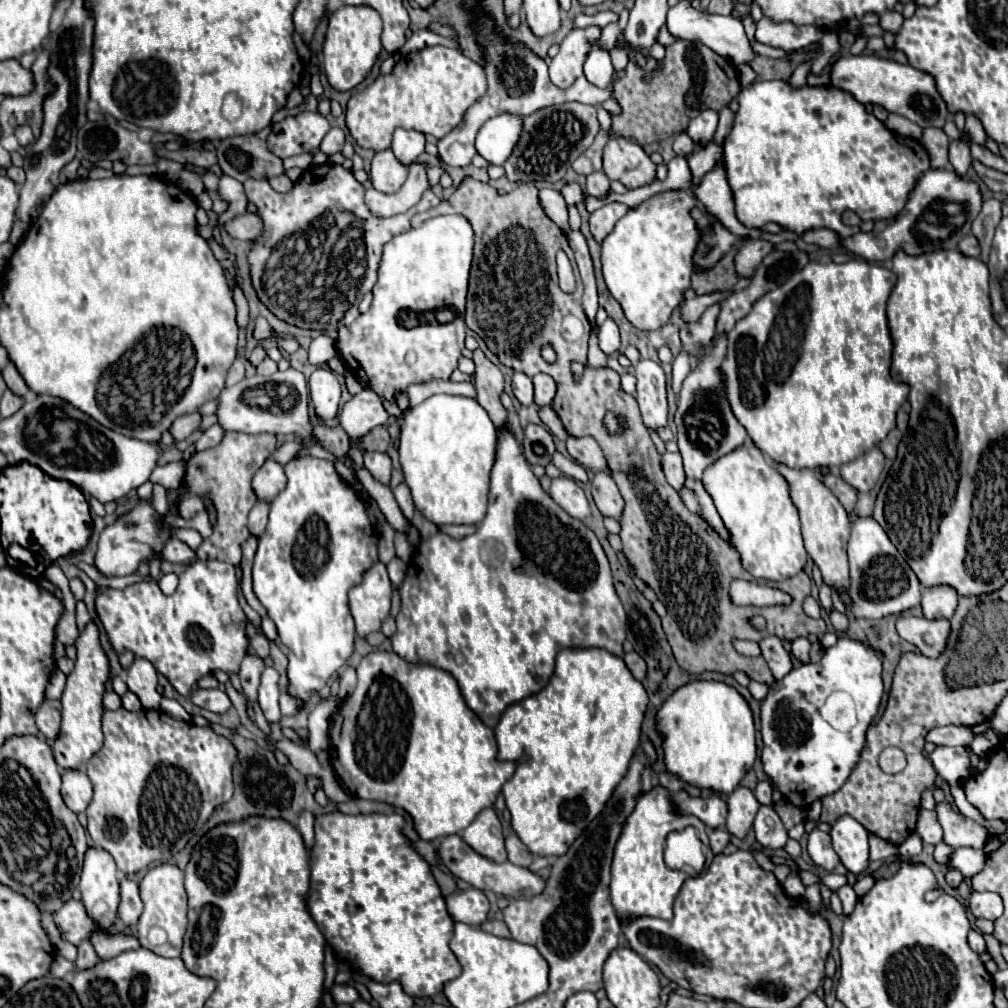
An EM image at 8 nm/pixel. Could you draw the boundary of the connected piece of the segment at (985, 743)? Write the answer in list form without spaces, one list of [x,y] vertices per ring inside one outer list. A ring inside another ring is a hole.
[[[975,736],[975,740],[971,742],[971,748],[973,748],[973,752],[975,752],[975,754],[985,756],[985,754],[993,748],[993,744],[991,744],[987,738],[983,738],[983,736]]]

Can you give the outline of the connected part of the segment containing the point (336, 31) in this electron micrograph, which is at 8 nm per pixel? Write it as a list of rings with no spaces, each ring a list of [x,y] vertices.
[[[341,6],[331,14],[323,42],[323,72],[335,90],[339,92],[353,90],[369,76],[381,52],[379,38],[381,38],[381,18],[373,8]]]

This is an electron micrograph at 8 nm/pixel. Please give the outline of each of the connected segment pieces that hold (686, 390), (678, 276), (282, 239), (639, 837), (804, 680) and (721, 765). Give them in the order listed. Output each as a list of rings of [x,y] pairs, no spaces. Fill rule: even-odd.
[[[725,336],[719,338],[717,346],[701,364],[695,364],[691,374],[683,380],[679,392],[679,404],[675,412],[675,426],[677,426],[677,446],[683,456],[685,474],[691,478],[701,478],[707,466],[717,462],[721,456],[741,448],[747,440],[745,428],[737,424],[735,416],[729,412],[729,404],[725,400],[725,390],[721,384],[719,364],[725,358]]]
[[[715,142],[705,144],[699,152],[693,152],[687,162],[691,170],[691,186],[679,190],[665,190],[645,200],[637,208],[631,208],[613,228],[613,232],[601,244],[603,278],[611,296],[621,304],[625,318],[641,330],[657,330],[667,324],[673,310],[677,310],[685,292],[691,288],[693,256],[701,242],[701,228],[691,216],[691,210],[699,206],[695,188],[703,176],[715,168],[721,148]]]
[[[329,162],[323,166],[309,166],[287,194],[275,192],[267,180],[247,180],[243,186],[247,198],[259,208],[263,220],[263,234],[255,240],[255,248],[249,254],[253,286],[259,294],[259,300],[287,324],[321,332],[349,326],[359,318],[359,304],[377,282],[377,268],[385,242],[411,230],[413,214],[425,212],[441,202],[439,196],[427,190],[423,198],[407,212],[391,218],[379,218],[367,208],[365,188],[355,180],[353,172]]]
[[[653,786],[649,792],[641,792],[637,796],[635,810],[623,824],[621,836],[615,844],[615,854],[611,862],[611,902],[619,912],[621,920],[635,916],[653,916],[653,918],[673,918],[673,900],[681,888],[681,884],[691,876],[683,870],[671,870],[663,862],[663,844],[669,832],[681,830],[685,826],[693,826],[701,838],[701,842],[709,848],[707,826],[697,816],[681,816],[671,800],[671,794],[663,786]]]
[[[845,636],[839,638],[835,646],[827,648],[817,664],[803,664],[793,668],[785,678],[777,680],[769,688],[767,698],[761,702],[761,762],[765,774],[773,780],[783,798],[805,810],[815,800],[835,794],[847,782],[861,758],[865,732],[879,710],[881,696],[881,656],[877,656],[861,642],[849,640]]]
[[[695,680],[677,688],[659,706],[655,728],[663,736],[661,748],[667,772],[715,794],[731,794],[757,758],[751,708],[735,688],[723,682]]]

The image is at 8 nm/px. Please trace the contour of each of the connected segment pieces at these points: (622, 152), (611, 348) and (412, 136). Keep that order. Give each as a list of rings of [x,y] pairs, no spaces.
[[[611,136],[603,146],[603,172],[629,190],[655,180],[655,164],[643,148],[625,136]]]
[[[609,318],[605,320],[605,324],[601,326],[597,338],[599,338],[599,348],[607,356],[611,356],[611,354],[615,354],[619,350],[619,328],[617,328],[617,324],[613,320],[609,320]]]
[[[397,128],[393,132],[393,144],[391,144],[391,148],[393,148],[395,156],[403,164],[411,164],[425,150],[425,136],[421,132],[417,132],[417,130]]]

